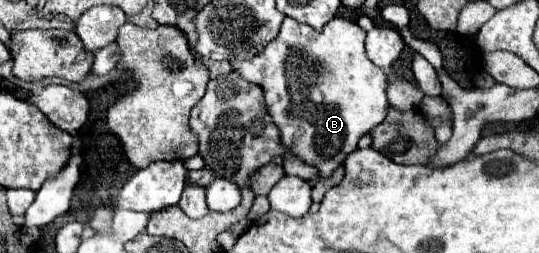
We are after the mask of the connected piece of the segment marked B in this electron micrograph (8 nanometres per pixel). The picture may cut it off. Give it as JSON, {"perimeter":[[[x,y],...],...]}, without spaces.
{"perimeter":[[[286,18],[282,22],[280,36],[264,48],[264,54],[244,62],[232,62],[232,68],[248,82],[262,86],[268,112],[280,128],[280,136],[290,152],[300,156],[304,162],[318,166],[320,176],[330,176],[334,168],[338,168],[346,156],[356,150],[358,140],[386,118],[386,74],[364,54],[364,38],[366,32],[346,18],[330,20],[322,32]]]}

